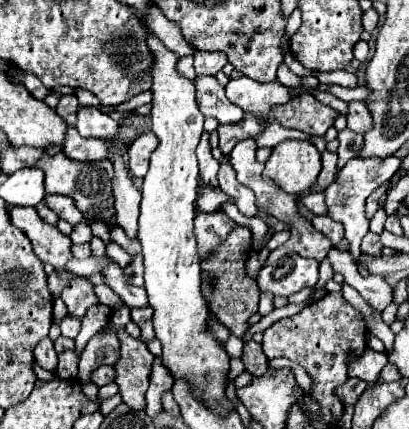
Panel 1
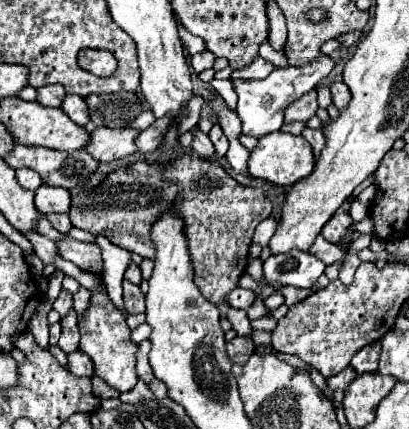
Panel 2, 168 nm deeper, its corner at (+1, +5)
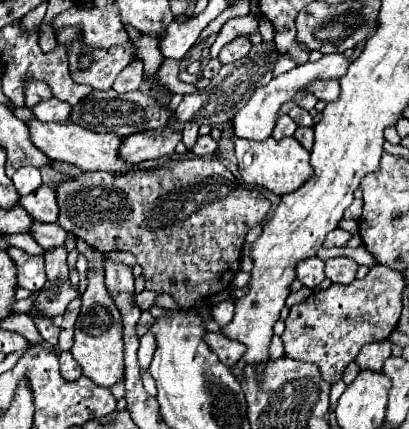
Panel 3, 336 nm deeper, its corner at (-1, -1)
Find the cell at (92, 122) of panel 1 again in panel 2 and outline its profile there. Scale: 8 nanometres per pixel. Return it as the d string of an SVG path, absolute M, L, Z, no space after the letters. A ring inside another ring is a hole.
M66 94L66 98L62 100L62 106L60 106L60 108L64 110L64 114L66 114L68 118L72 118L74 122L78 122L80 126L86 126L86 124L90 122L90 118L88 118L88 114L86 114L86 102L84 102L84 98L80 98L80 96Z

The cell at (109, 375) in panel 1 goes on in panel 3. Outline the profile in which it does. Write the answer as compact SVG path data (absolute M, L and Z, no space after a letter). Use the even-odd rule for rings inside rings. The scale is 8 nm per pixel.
M58 352L58 358L60 358L60 374L66 380L78 380L82 376L80 366L76 364L76 360L70 352Z

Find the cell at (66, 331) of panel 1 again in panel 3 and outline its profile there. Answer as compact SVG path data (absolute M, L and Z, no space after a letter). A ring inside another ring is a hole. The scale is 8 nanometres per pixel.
M56 248L56 250L46 250L44 260L46 260L46 276L48 280L68 280L68 266L66 266L66 248Z

